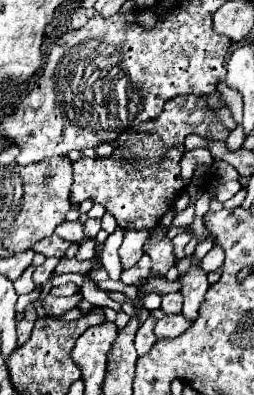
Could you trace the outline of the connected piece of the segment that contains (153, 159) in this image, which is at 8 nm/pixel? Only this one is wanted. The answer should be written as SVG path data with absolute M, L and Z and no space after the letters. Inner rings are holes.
M178 96L166 102L162 114L154 120L140 122L124 130L114 142L112 156L106 158L80 158L72 162L74 182L70 186L70 202L80 204L84 200L92 200L94 204L102 204L106 212L110 212L118 226L124 230L146 230L150 236L144 244L144 252L150 256L150 274L166 276L166 272L174 266L172 240L162 234L160 218L172 208L178 194L186 188L186 182L180 174L180 160L186 154L184 140L188 134L198 134L206 140L226 140L230 130L218 120L216 110L208 108L204 96ZM134 142L146 142L146 158L130 158L130 146ZM142 162L150 166L150 170L142 170Z

